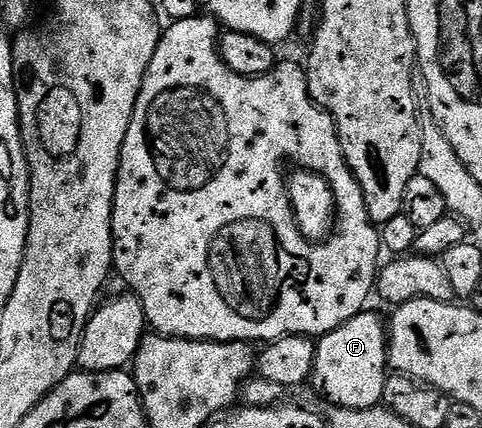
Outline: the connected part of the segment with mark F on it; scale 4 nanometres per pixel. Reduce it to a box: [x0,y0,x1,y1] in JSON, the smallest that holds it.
[313,312,389,410]

